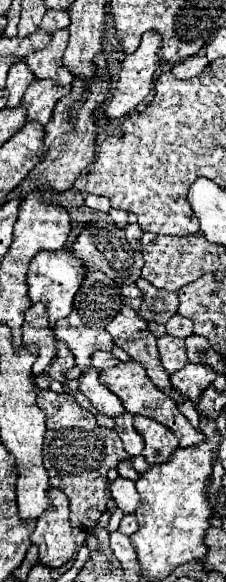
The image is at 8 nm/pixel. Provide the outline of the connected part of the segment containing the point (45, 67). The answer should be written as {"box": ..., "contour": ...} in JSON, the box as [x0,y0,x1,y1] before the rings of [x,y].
{"box":[26,30,72,86],"contour":[[[60,30],[52,36],[48,48],[34,52],[26,60],[28,70],[34,74],[36,80],[52,80],[58,86],[72,84],[72,76],[68,76],[68,72],[60,68],[60,60],[66,50],[66,44],[68,44],[68,30]]]}

